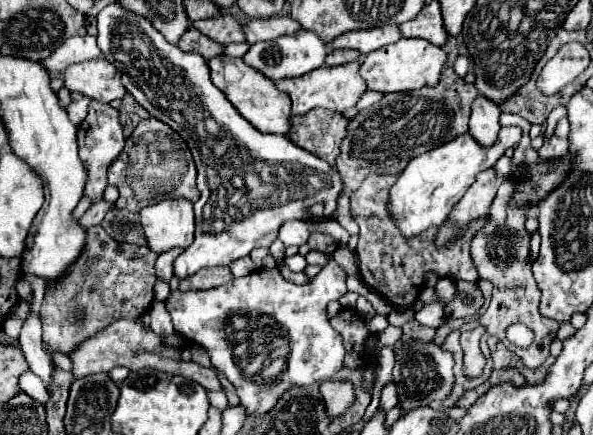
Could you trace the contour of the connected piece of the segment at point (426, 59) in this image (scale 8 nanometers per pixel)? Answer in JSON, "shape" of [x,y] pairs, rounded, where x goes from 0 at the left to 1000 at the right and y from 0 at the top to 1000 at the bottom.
{"shape":[[[676,87],[659,106],[646,106],[646,115],[619,124],[609,143],[609,175],[616,179],[622,207],[639,207],[649,216],[707,207],[713,198],[734,198],[740,189],[750,143],[754,124],[747,110],[710,87]]]}

